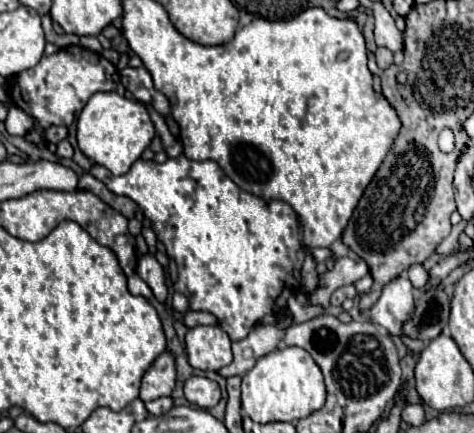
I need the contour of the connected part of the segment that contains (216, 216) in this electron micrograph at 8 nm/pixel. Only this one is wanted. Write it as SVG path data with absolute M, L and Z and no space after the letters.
M184 155L166 163L138 159L126 175L114 177L106 167L92 165L90 173L112 193L130 197L140 205L144 217L152 223L158 239L166 245L168 257L178 265L178 283L174 289L188 295L190 309L208 311L220 319L220 327L232 341L240 341L268 313L286 309L286 299L300 291L300 269L304 251L300 243L296 215L292 207L276 199L260 199L240 189L214 161L192 161Z

